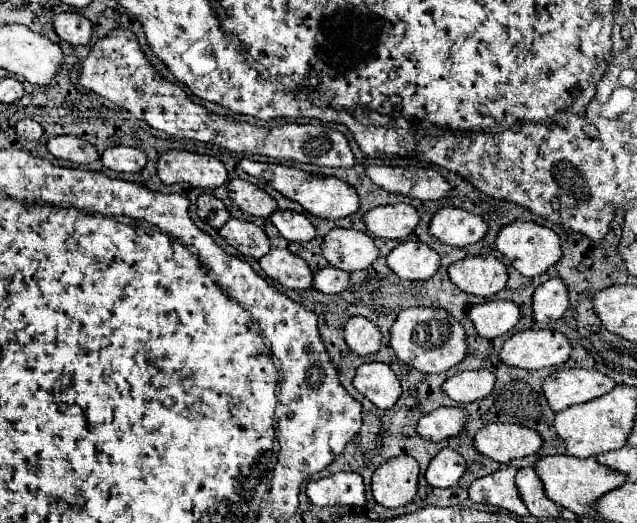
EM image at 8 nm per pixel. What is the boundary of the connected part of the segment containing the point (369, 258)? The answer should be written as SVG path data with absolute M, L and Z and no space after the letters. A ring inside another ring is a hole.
M349 228L331 230L323 238L321 252L329 264L347 272L369 268L379 258L379 248L373 238L365 232Z

